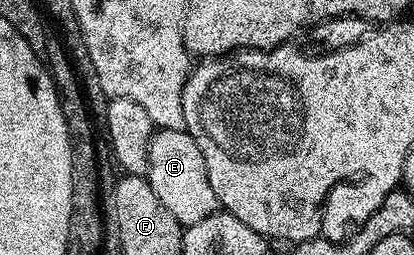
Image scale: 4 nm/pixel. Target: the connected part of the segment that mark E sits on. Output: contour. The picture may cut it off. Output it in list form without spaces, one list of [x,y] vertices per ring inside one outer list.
[[[157,130],[148,142],[147,164],[147,177],[151,188],[155,188],[155,196],[159,196],[159,204],[175,216],[180,226],[199,224],[199,220],[218,213],[219,203],[211,188],[211,180],[207,180],[203,152],[199,152],[199,144],[195,144],[187,131]]]

